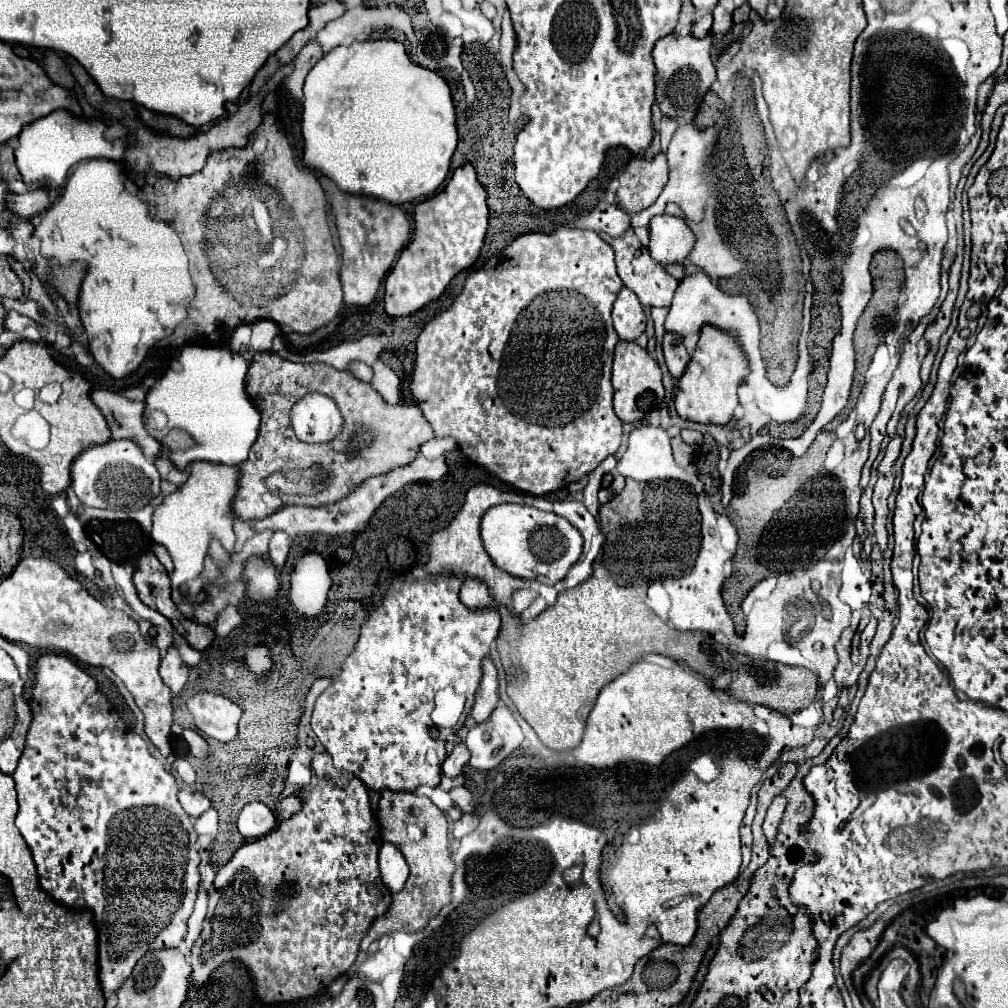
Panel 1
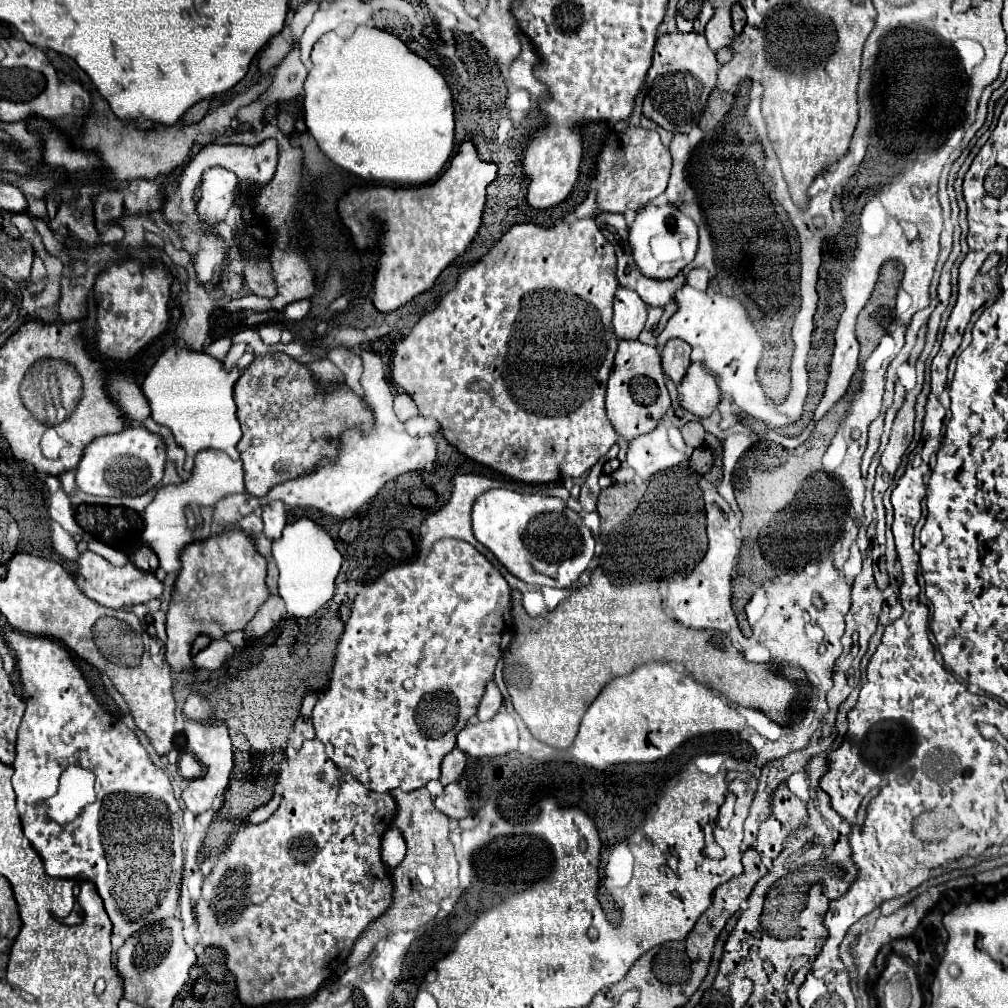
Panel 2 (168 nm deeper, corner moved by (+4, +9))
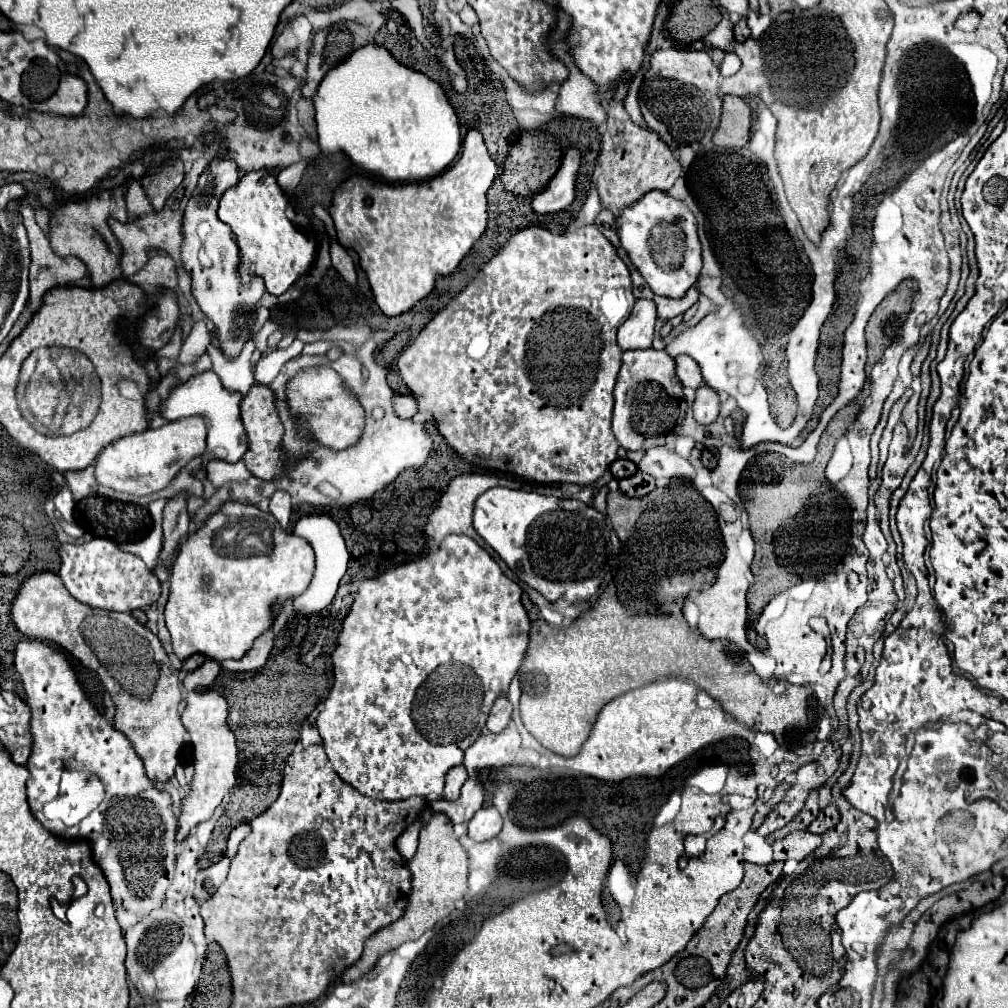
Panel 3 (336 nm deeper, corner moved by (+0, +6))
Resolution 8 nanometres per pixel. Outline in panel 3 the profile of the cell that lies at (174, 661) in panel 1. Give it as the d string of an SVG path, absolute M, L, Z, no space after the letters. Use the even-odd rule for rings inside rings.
M236 500L222 504L222 508L214 512L202 528L198 528L182 542L172 566L170 598L164 608L164 616L166 628L172 636L174 654L180 660L186 660L192 654L204 654L216 662L224 662L228 658L240 660L252 648L254 640L272 628L272 606L282 606L288 598L302 594L308 588L312 574L314 550L308 542L304 542L304 538L298 538L296 534L280 528L270 512L262 512L254 504L242 504ZM204 576L210 578L208 584L204 582Z

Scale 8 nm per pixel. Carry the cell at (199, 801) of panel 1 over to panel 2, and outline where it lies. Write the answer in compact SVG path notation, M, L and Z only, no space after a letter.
M188 719L185 722L184 734L187 739L187 749L192 751L192 754L206 769L206 775L202 775L200 779L194 779L190 781L190 785L182 791L182 799L186 803L186 807L192 811L192 813L204 813L212 807L212 801L214 797L222 795L224 787L228 785L228 777L230 777L230 771L232 771L232 741L228 737L228 729L222 721L214 719L214 721L208 721L208 723L198 723L198 721L192 721Z

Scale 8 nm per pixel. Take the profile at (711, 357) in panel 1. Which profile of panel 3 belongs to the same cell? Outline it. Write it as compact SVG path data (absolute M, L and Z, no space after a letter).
M700 386L694 400L694 418L698 424L712 424L718 418L718 394L708 386Z

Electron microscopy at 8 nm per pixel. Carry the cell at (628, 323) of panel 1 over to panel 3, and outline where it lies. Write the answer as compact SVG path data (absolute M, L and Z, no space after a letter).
M636 300L630 318L618 330L618 346L626 350L650 348L654 340L656 306L652 300Z

